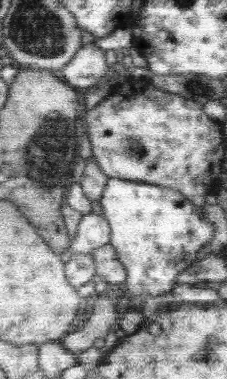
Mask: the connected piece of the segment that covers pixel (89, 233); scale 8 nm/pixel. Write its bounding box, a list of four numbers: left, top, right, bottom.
[71,212,110,253]

